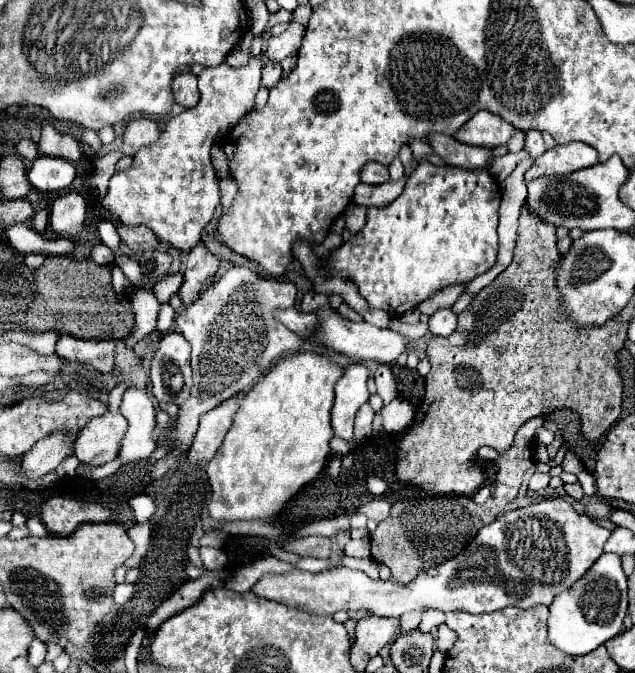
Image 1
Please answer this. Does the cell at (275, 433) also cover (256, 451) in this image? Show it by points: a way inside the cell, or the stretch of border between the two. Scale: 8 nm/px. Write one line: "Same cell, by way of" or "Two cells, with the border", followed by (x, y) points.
Same cell, by way of (262, 439)

